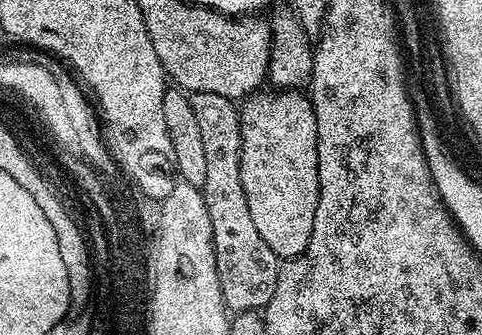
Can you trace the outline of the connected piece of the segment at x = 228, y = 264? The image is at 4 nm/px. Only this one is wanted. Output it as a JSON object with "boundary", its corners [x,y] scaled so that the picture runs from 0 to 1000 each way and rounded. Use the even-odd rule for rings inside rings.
{"boundary":[[[409,275],[394,284],[400,346],[417,382],[417,421],[425,439],[425,537],[419,549],[425,621],[434,621],[434,657],[442,669],[442,728],[450,764],[450,824],[459,836],[459,884],[473,928],[498,937],[510,925],[544,928],[566,896],[566,860],[575,860],[575,824],[583,773],[550,728],[541,693],[525,681],[525,645],[517,636],[517,597],[508,597],[508,561],[500,555],[500,376],[498,319],[450,275]]]}

